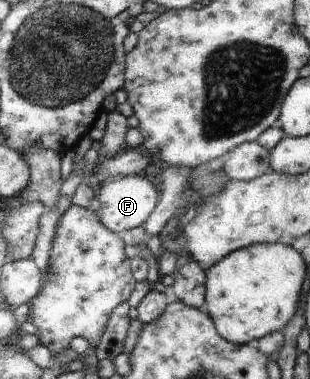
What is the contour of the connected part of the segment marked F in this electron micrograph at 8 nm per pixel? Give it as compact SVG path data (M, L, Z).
M138 175L113 179L113 181L107 181L105 185L97 185L95 189L96 200L92 210L97 213L99 221L105 227L118 234L139 226L143 227L158 206L161 196L161 192L155 189L149 179Z

